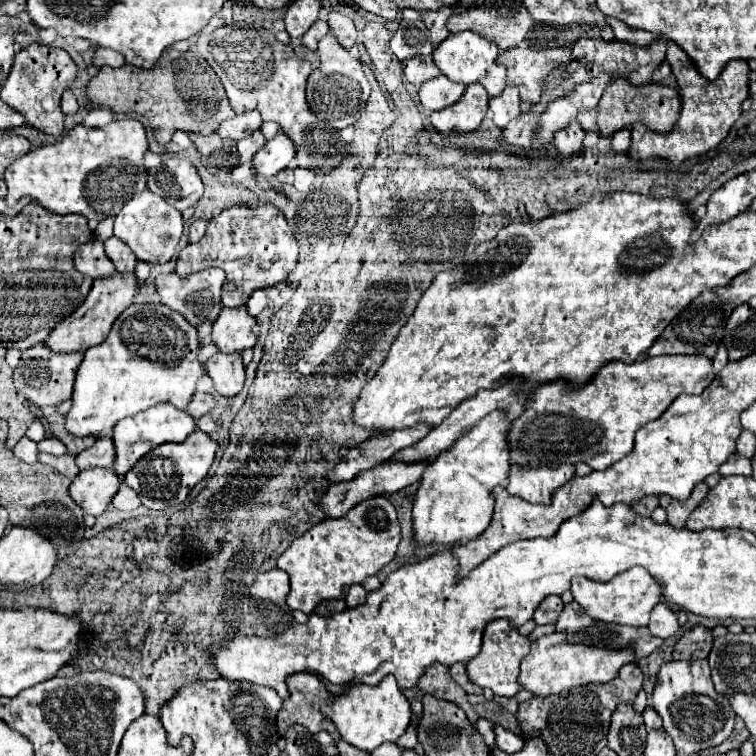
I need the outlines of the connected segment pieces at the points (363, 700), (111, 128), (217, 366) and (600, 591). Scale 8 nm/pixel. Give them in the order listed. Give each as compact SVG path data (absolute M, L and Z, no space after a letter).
M393 675L381 679L379 685L355 685L347 693L335 697L331 705L323 707L325 715L337 725L339 735L353 747L371 753L381 743L397 743L397 739L407 731L411 721L411 705L397 687Z
M137 119L111 121L101 129L75 125L59 143L29 151L11 163L3 177L9 187L7 207L15 207L19 199L31 197L41 207L59 215L81 213L97 221L113 217L133 195L147 187L145 167L127 165L127 157L143 157L145 151L145 127Z
M215 353L209 361L207 361L207 375L213 379L213 385L217 389L219 395L223 397L235 397L245 383L245 365L239 353Z
M631 567L629 571L623 571L621 575L615 575L611 581L605 583L577 577L571 583L571 593L583 607L583 611L593 619L631 627L647 625L651 609L661 601L661 587L657 587L657 581L643 567Z

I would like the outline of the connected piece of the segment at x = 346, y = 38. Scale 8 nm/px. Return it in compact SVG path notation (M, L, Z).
M329 13L327 17L327 23L329 23L329 29L331 33L337 37L337 41L345 47L345 49L351 49L355 45L355 39L357 39L357 29L353 25L353 21L347 17L347 15L341 15L341 13Z

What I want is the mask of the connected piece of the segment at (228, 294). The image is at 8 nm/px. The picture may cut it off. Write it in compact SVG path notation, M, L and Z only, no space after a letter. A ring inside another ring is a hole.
M239 205L233 207L231 231L207 231L209 249L203 251L203 243L189 243L177 259L177 275L191 275L195 271L203 271L205 267L221 267L227 273L223 303L227 307L245 305L253 291L273 287L287 279L287 275L297 265L299 245L297 239L287 225L285 217L273 205Z

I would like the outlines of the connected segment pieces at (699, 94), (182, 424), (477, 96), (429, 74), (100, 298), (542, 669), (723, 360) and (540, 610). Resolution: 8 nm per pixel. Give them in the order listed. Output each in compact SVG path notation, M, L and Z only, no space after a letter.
M667 41L667 61L671 63L673 75L681 87L681 117L677 127L667 135L655 135L645 125L635 123L631 127L631 147L629 159L631 161L645 161L645 159L665 159L673 165L681 165L689 157L699 157L711 149L715 149L727 135L733 123L741 115L741 105L749 95L749 67L743 60L731 60L719 75L717 81L703 79L691 59L681 51L673 41Z
M159 403L155 407L149 407L143 413L137 413L133 417L121 419L117 423L117 427L113 429L113 443L115 443L115 461L113 461L113 471L117 473L117 477L123 481L123 477L135 467L135 463L147 455L151 449L163 445L163 443L181 443L185 441L187 435L191 435L195 431L195 421L189 413L179 411L177 407L169 405L169 403Z
M471 85L457 101L457 105L447 107L445 111L435 111L429 117L429 123L439 133L469 133L477 131L485 111L487 111L489 95L485 95L483 87Z
M415 57L403 63L403 73L407 77L407 81L415 87L419 87L421 83L441 75L441 71L437 71L437 65L433 63L431 57Z
M113 275L107 279L97 279L85 299L85 303L73 311L73 315L65 317L51 333L49 339L45 339L45 345L53 349L55 353L71 353L71 351L87 351L93 345L99 345L107 339L113 321L133 303L133 297L137 293L137 279L135 275Z
M551 633L539 637L531 645L529 655L521 661L521 673L517 681L523 689L531 691L535 697L549 697L587 683L607 683L617 675L617 671L623 665L633 663L633 659L635 657L631 649L605 651L605 649L595 649L585 645L569 645L565 641L565 633Z
M721 343L717 355L713 357L713 371L715 371L715 375L717 375L717 373L727 365L727 363L729 363L729 359L727 359L727 349L725 349L725 345Z
M549 595L549 597L543 599L543 601L539 603L539 607L535 609L533 621L535 621L537 625L555 623L561 611L563 611L563 601L561 601L561 597L557 597L557 595Z

